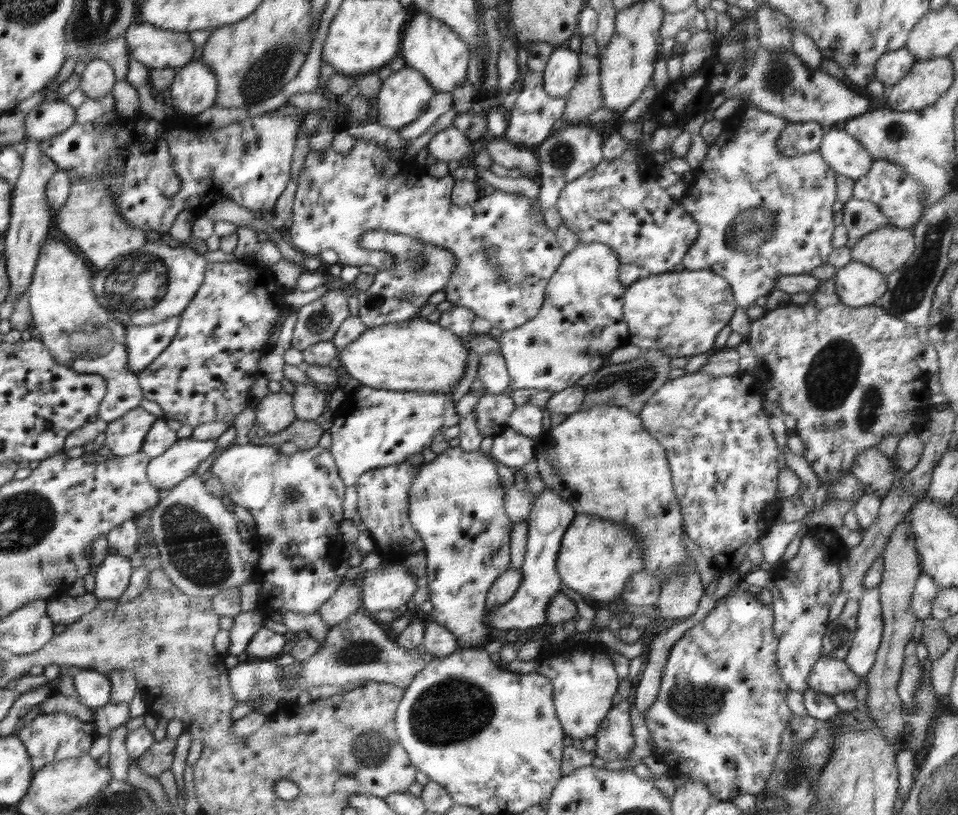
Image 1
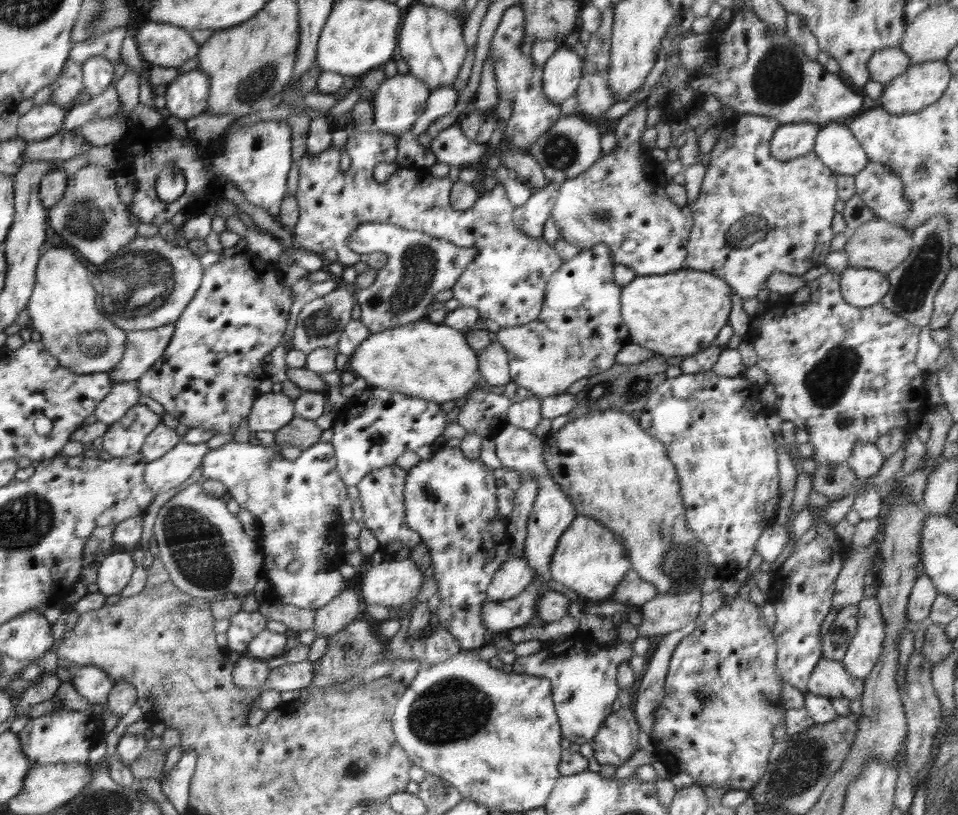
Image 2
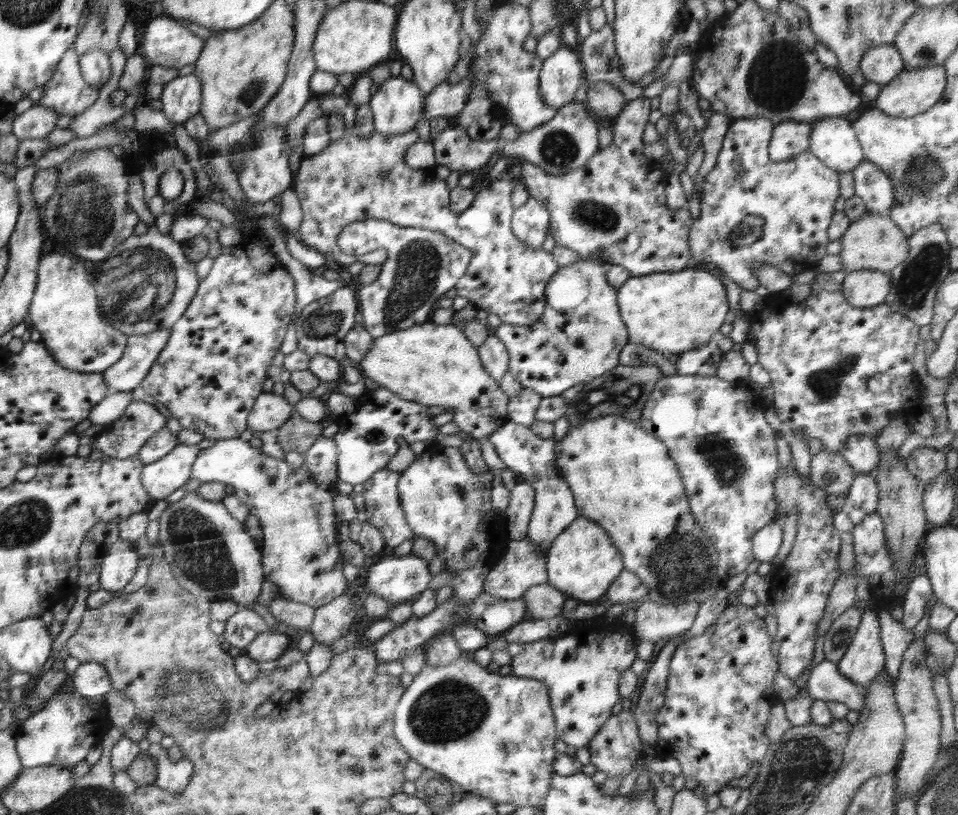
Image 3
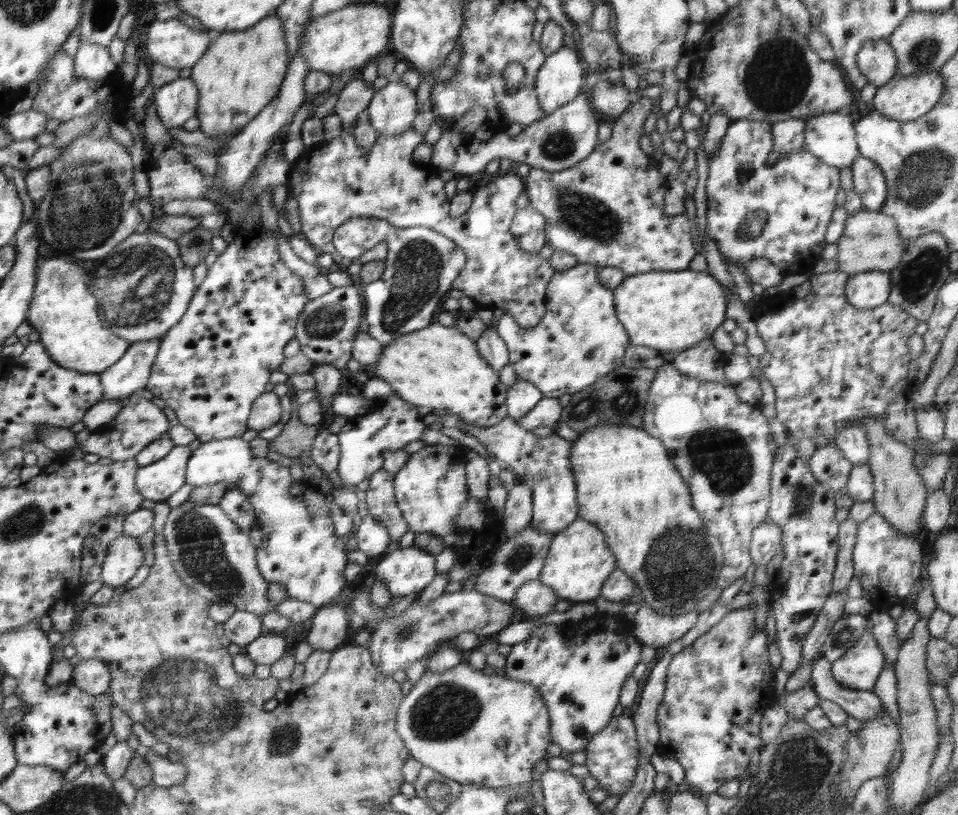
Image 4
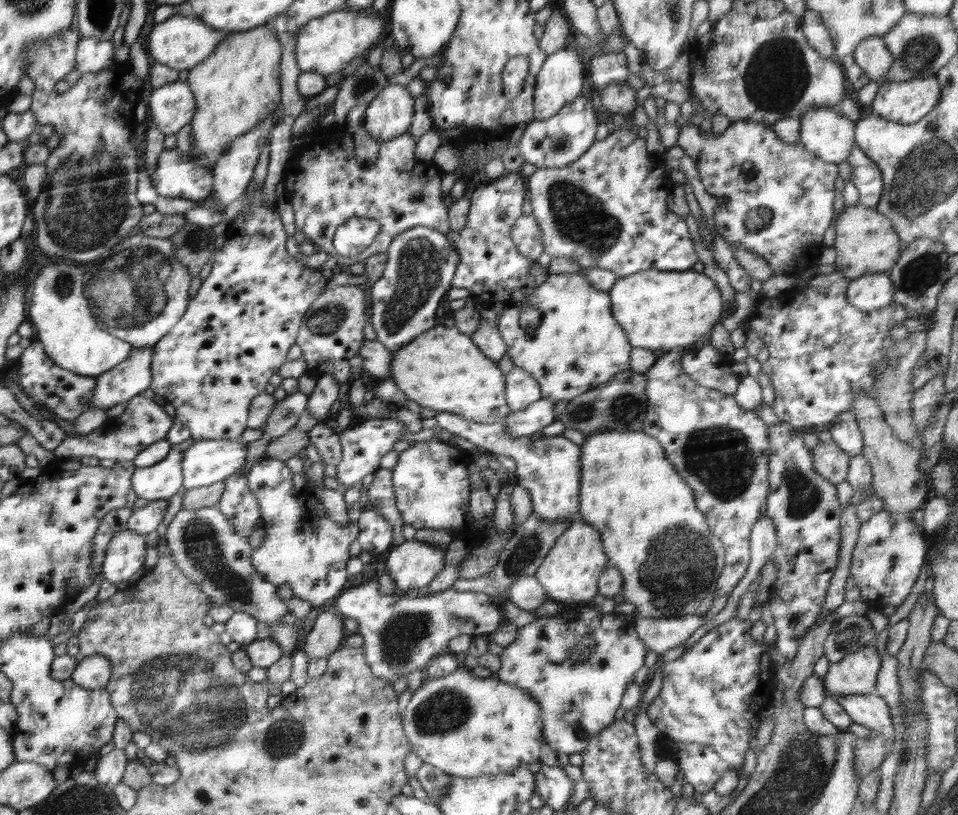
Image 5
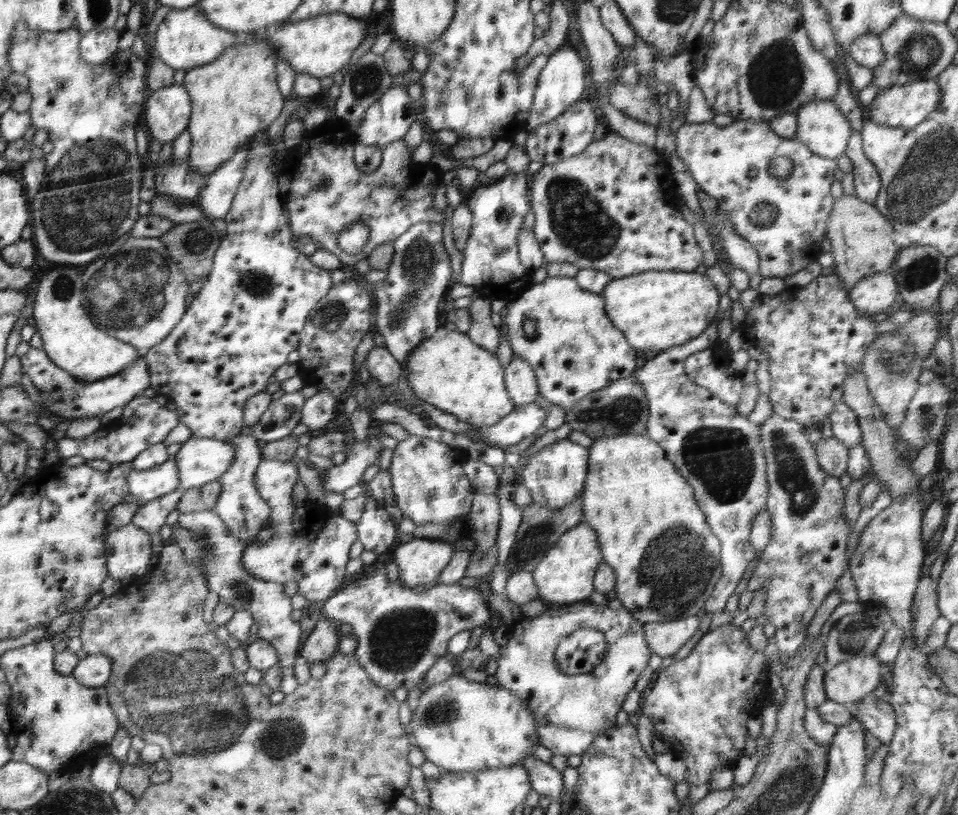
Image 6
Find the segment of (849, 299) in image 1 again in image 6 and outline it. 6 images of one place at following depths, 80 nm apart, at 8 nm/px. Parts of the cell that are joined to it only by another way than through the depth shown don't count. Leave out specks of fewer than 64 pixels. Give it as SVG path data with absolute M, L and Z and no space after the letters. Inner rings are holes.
M888 272L863 278L849 290L848 296L857 309L872 315L899 304L896 279Z

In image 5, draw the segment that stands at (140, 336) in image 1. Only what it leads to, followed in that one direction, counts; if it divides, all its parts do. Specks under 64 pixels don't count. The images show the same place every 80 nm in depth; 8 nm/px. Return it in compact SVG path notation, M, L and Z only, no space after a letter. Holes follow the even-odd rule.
M135 347L126 361L96 378L95 396L89 400L89 408L108 410L144 392L152 381L152 355L153 347Z

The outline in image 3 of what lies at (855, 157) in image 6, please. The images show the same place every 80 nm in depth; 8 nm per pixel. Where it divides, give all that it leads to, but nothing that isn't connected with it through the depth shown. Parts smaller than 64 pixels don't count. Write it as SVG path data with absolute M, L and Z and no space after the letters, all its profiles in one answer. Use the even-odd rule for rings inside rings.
M862 161L854 171L855 195L862 198L870 213L889 216L894 206L894 185L882 172L881 167Z

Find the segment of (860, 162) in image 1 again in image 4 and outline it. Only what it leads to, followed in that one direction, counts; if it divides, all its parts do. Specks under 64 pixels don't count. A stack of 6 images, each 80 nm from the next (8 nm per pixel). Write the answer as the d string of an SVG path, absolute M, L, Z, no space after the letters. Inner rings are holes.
M841 111L816 115L805 121L805 152L838 170L851 167L860 153L854 120Z

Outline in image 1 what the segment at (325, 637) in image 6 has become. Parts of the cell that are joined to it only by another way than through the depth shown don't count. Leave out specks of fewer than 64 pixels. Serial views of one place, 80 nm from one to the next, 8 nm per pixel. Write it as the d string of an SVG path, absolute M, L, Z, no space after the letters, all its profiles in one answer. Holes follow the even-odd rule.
M344 582L332 597L324 602L318 614L328 624L330 630L332 626L340 624L342 620L350 618L354 612L361 609L362 600L361 588L356 587L356 582Z

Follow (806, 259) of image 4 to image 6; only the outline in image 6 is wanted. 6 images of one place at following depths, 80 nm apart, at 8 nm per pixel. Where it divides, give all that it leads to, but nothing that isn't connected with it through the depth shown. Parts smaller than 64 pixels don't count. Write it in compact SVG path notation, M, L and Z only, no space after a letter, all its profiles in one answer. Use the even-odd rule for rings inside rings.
M751 119L738 120L726 127L718 127L711 121L701 124L684 122L675 136L678 158L688 166L688 173L697 186L718 200L717 212L725 214L734 231L756 248L762 278L784 279L804 270L811 262L817 262L823 253L822 242L826 238L826 223L836 199L830 192L830 186L838 172L836 159L817 156L796 138L780 137L772 132L769 123ZM778 157L792 160L794 168L790 176L776 178L768 172L770 163Z

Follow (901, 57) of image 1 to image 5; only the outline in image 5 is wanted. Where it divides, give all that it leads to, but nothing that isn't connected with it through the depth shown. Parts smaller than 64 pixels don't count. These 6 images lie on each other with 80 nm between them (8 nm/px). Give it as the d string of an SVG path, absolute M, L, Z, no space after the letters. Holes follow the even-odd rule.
M882 37L865 38L854 49L853 57L869 80L877 83L885 78L893 63L893 56Z

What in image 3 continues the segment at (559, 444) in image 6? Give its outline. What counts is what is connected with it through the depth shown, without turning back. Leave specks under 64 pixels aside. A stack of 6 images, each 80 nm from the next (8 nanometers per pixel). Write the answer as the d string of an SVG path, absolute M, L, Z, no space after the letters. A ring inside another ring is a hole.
M511 420L506 421L498 430L495 430L485 440L490 440L496 448L498 456L509 468L518 475L519 480L528 481L535 490L535 505L529 525L527 538L539 546L539 550L546 552L551 547L554 539L564 532L568 526L579 517L575 500L568 483L559 475L555 465L554 437L541 438L532 433L529 427L516 424Z

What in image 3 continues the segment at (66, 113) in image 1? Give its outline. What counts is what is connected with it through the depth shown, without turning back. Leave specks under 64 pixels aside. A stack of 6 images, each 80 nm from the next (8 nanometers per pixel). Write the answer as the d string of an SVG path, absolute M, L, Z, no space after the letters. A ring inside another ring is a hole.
M37 104L17 115L12 123L12 134L19 140L46 139L46 136L56 128L58 114L52 108L44 108Z

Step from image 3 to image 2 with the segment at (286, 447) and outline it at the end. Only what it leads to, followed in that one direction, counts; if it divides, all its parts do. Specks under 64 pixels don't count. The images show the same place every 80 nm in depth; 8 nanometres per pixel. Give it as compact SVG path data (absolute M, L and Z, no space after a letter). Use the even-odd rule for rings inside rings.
M296 415L294 420L273 433L275 442L280 449L296 446L303 451L320 440L323 430L316 425L315 421L306 420Z

